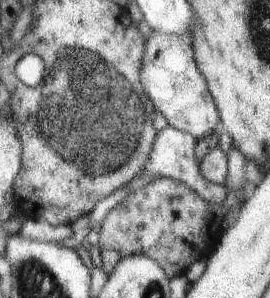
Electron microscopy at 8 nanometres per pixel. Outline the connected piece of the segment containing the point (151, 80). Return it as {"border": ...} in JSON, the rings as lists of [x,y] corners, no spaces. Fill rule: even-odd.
{"border":[[[153,30],[144,49],[140,81],[154,110],[167,119],[170,127],[188,132],[196,140],[218,132],[220,116],[206,80],[195,64],[191,45],[180,38]]]}

